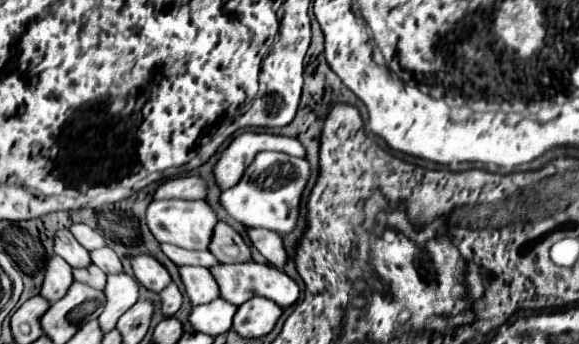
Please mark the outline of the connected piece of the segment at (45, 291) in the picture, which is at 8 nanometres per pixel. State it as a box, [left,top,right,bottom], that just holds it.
[40,256,74,302]

